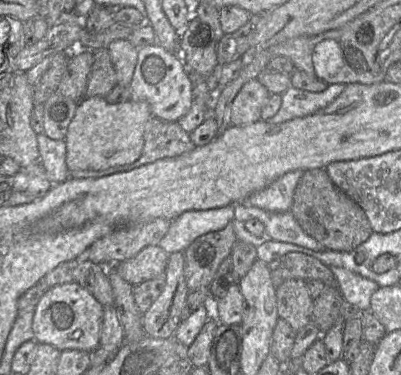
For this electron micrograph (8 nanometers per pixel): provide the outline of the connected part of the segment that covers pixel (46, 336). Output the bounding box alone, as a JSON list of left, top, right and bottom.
[33,282,104,352]

